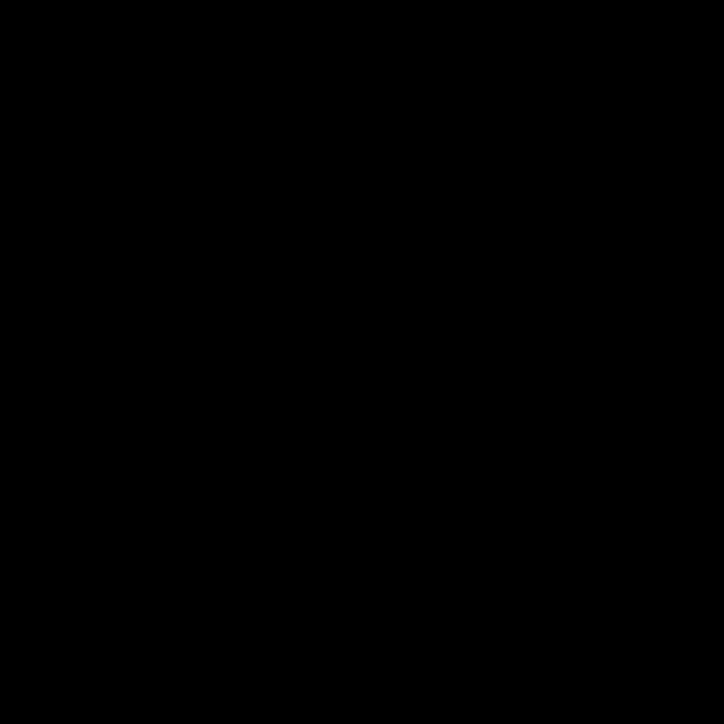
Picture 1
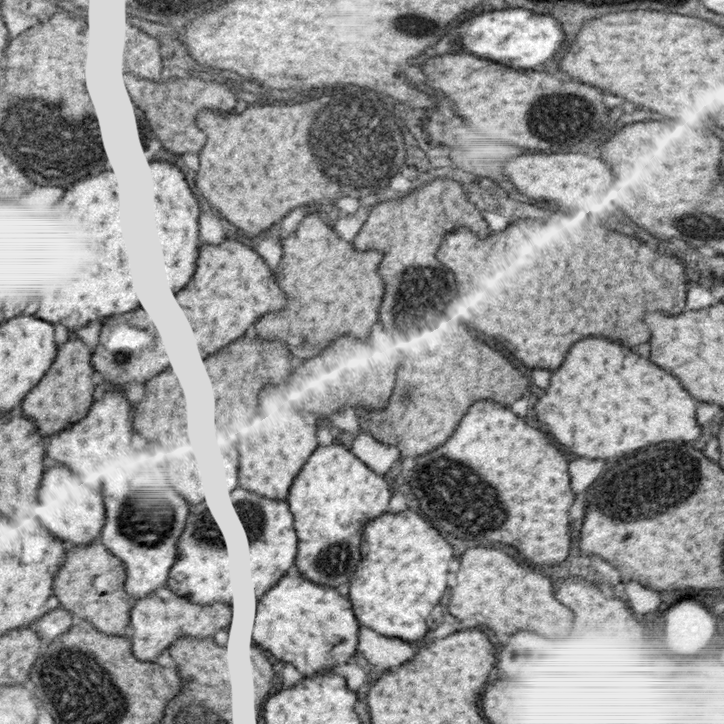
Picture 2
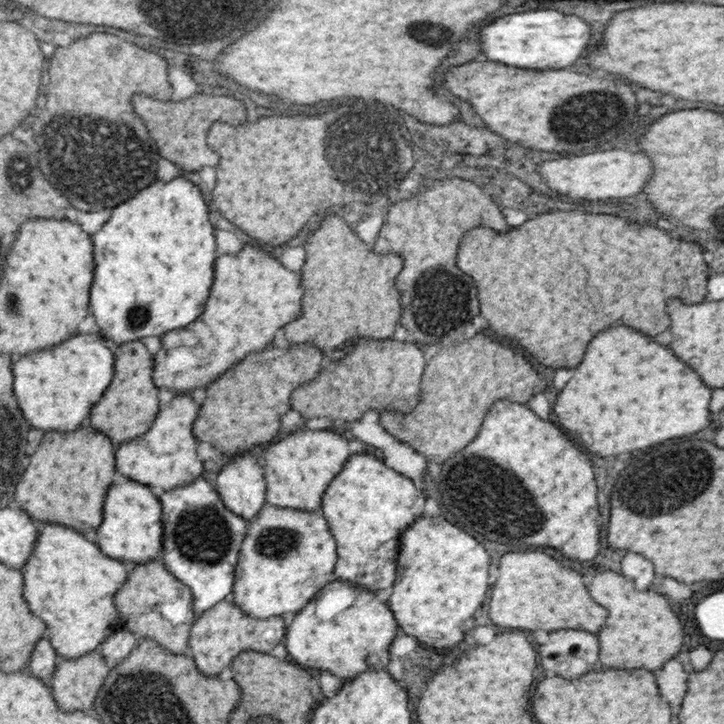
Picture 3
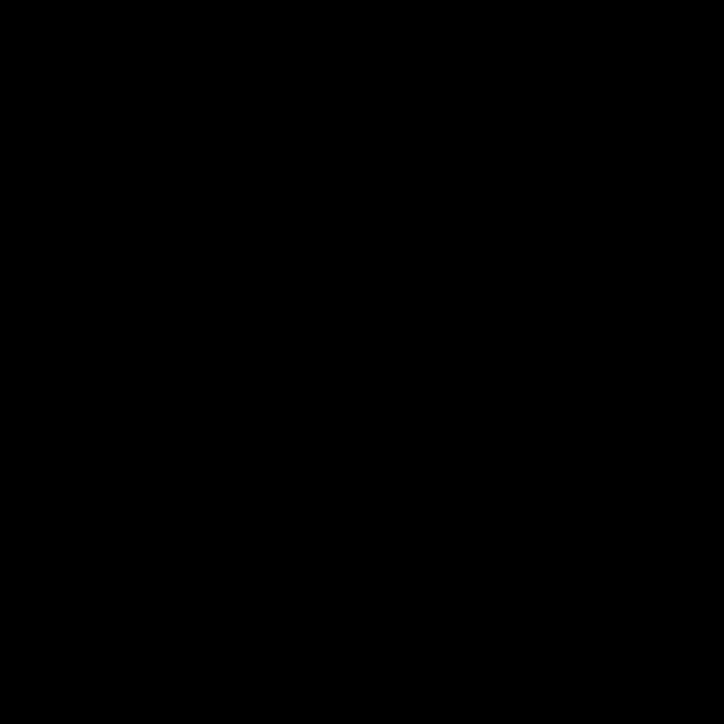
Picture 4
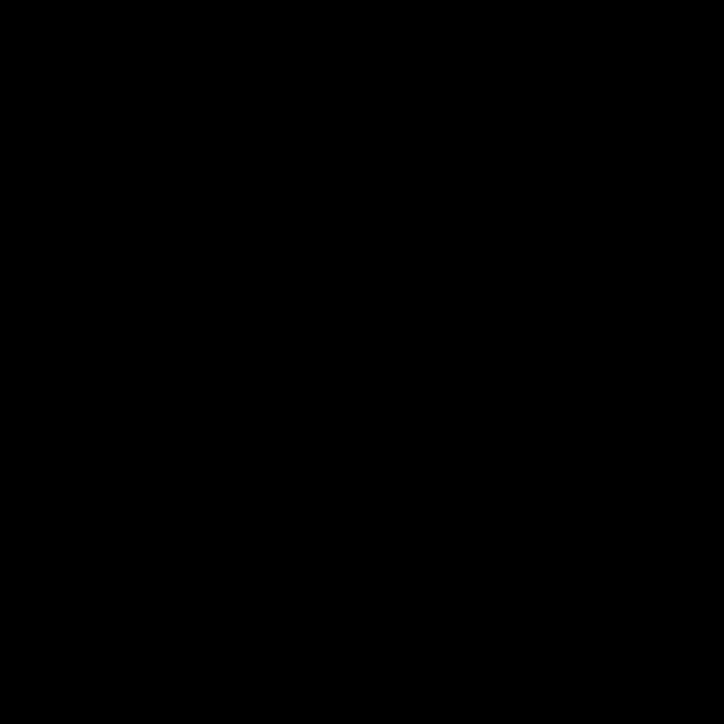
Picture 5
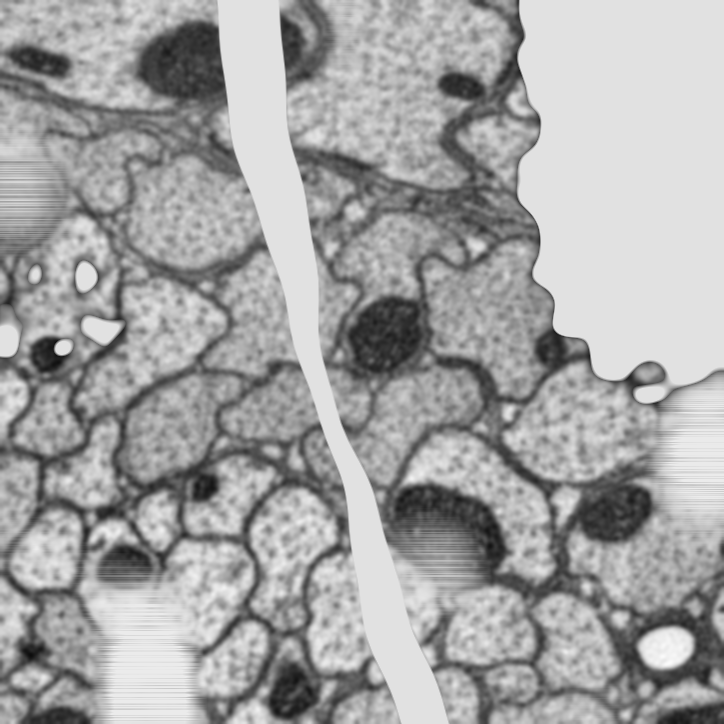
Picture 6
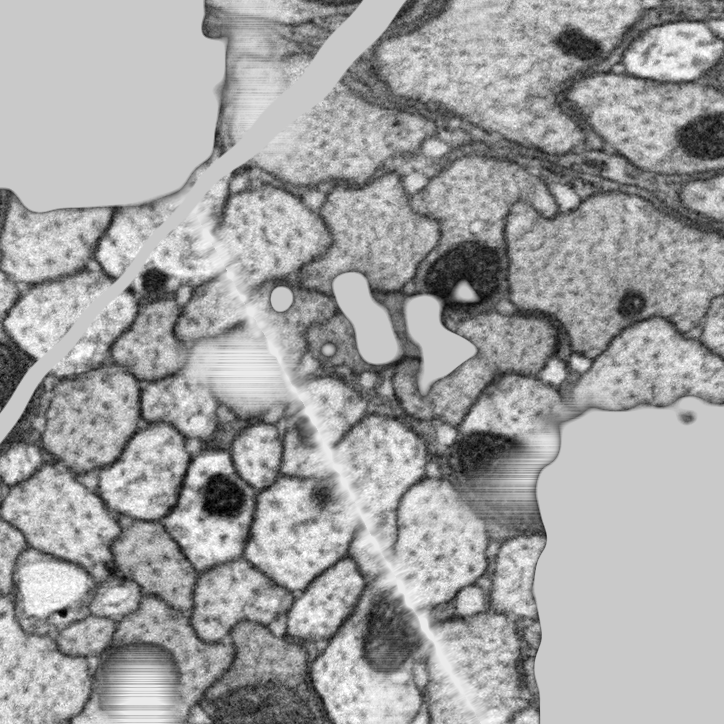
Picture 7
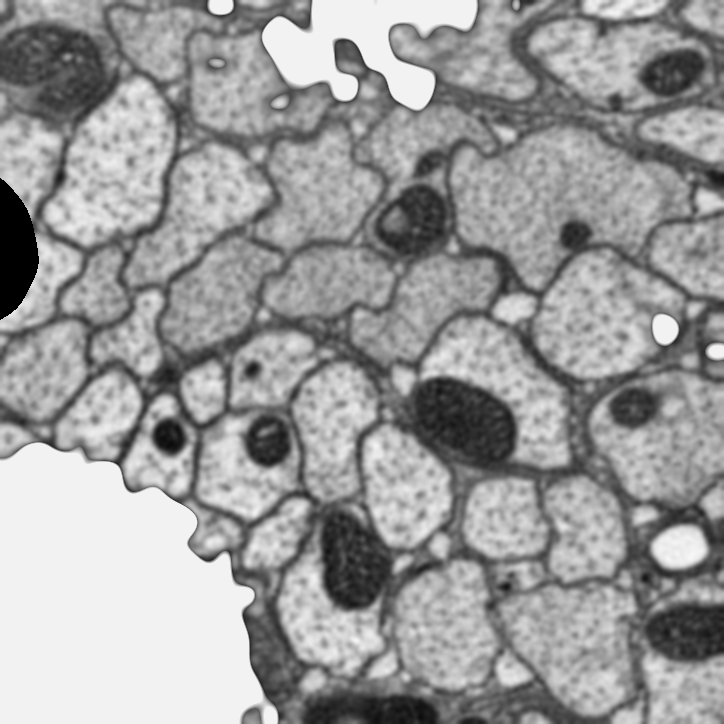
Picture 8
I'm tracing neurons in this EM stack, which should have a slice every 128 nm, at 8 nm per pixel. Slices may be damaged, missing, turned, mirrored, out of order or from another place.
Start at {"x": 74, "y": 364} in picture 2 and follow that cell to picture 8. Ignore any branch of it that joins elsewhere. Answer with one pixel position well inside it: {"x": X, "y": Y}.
{"x": 100, "y": 295}

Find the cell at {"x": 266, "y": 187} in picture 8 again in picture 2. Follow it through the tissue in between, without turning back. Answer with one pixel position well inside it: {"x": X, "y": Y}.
{"x": 233, "y": 288}

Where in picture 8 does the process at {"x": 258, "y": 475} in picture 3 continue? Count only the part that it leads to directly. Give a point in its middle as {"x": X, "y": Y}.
{"x": 203, "y": 389}

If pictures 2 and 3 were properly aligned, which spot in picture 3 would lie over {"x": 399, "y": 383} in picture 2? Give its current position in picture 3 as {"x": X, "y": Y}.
{"x": 422, "y": 401}

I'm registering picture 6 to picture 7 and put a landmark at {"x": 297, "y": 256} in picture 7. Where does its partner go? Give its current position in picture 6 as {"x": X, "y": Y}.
{"x": 193, "y": 329}

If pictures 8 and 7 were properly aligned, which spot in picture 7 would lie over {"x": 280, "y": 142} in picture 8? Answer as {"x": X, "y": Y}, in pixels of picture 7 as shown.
{"x": 334, "y": 178}

